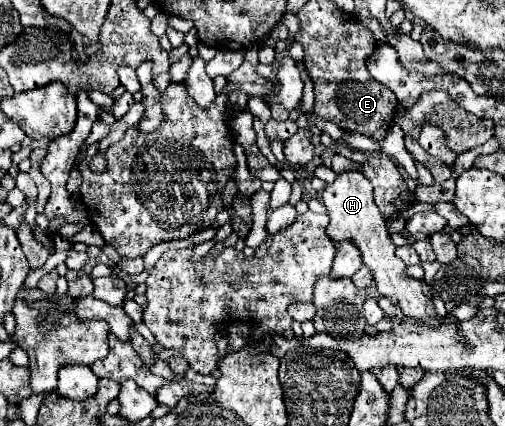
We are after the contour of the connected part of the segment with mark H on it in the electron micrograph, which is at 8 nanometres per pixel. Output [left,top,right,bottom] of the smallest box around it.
[321,170,451,326]

